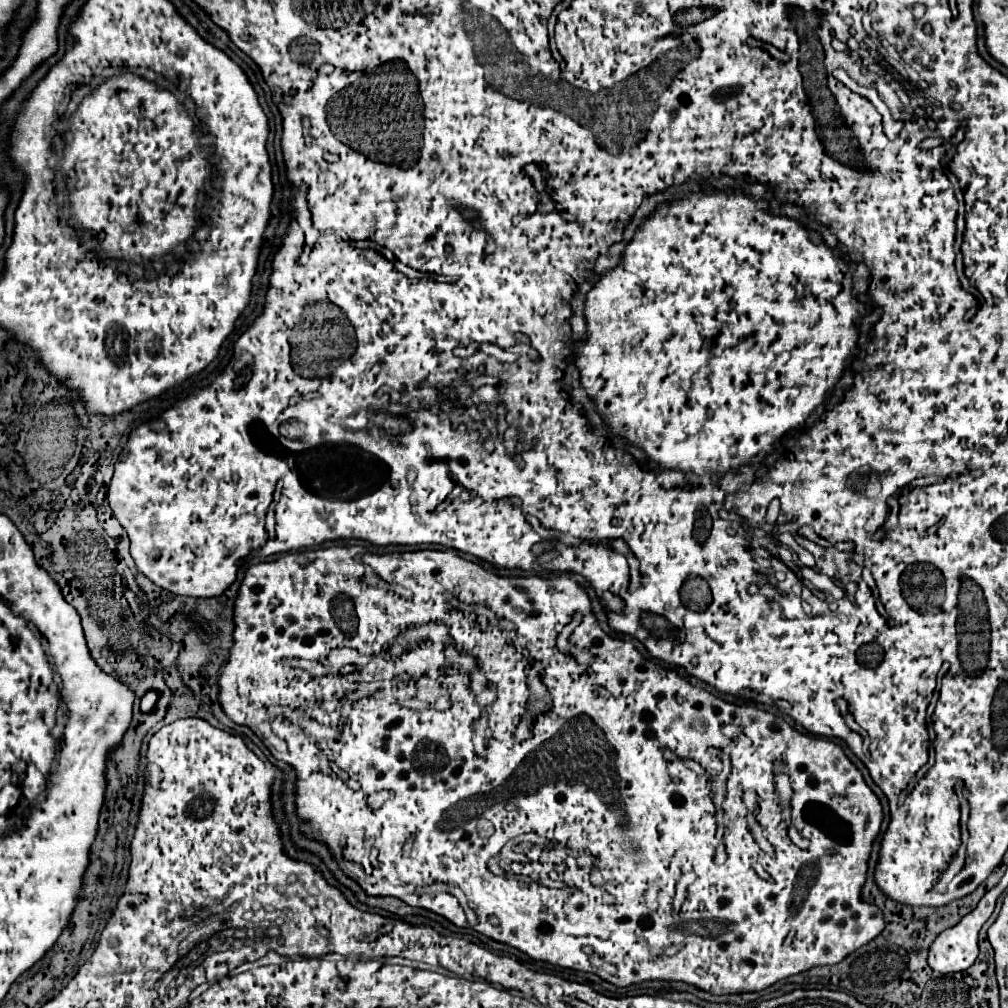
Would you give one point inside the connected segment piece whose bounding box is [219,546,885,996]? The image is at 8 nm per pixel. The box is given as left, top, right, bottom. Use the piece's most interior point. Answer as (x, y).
(585, 782)

